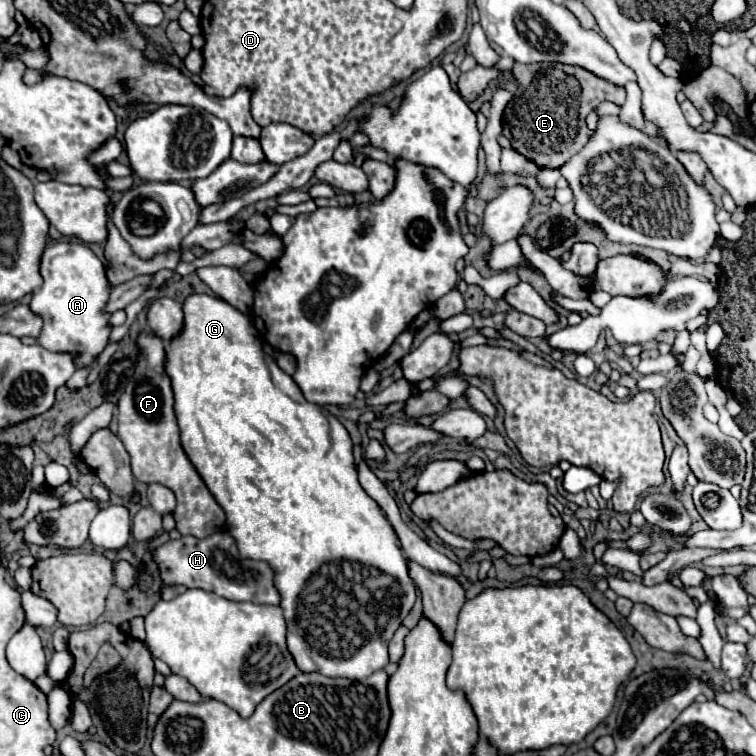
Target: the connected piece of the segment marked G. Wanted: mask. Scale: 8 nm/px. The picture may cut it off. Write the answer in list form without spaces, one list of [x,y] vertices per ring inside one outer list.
[[[190,294],[184,300],[182,310],[184,310],[184,330],[180,330],[180,334],[176,334],[172,342],[166,342],[166,362],[164,362],[166,374],[174,390],[174,412],[178,418],[178,426],[182,430],[182,448],[190,458],[190,462],[194,464],[194,468],[198,470],[198,474],[202,476],[212,496],[216,498],[216,502],[224,508],[228,532],[236,538],[242,558],[264,560],[276,570],[276,588],[282,594],[280,606],[284,610],[284,618],[288,624],[288,650],[294,656],[296,666],[302,672],[320,672],[330,678],[364,680],[388,664],[388,638],[392,638],[402,618],[410,612],[416,600],[416,586],[408,576],[406,556],[398,546],[394,528],[390,526],[380,506],[358,484],[358,472],[354,468],[350,436],[334,414],[330,414],[322,406],[306,402],[302,390],[296,386],[292,376],[284,374],[284,370],[278,368],[276,360],[264,352],[260,334],[248,314],[236,310],[232,304],[224,302],[222,298],[208,294]]]

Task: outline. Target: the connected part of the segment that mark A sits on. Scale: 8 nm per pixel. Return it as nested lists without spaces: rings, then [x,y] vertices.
[[[48,236],[46,248],[40,256],[40,276],[44,278],[44,284],[32,294],[32,300],[30,300],[32,312],[44,318],[44,330],[38,342],[52,352],[78,352],[80,356],[76,364],[86,366],[88,362],[92,362],[96,354],[100,354],[106,348],[108,334],[112,330],[108,326],[110,314],[104,314],[104,304],[108,300],[108,284],[106,284],[102,260],[84,242],[62,242]]]

